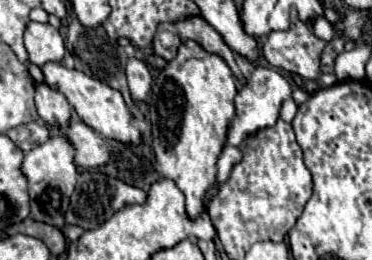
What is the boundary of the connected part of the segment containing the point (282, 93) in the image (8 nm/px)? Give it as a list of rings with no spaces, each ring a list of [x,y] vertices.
[[[256,67],[256,69],[254,69],[254,73],[252,73],[252,77],[248,79],[246,87],[242,87],[242,89],[238,91],[236,99],[234,99],[234,103],[236,103],[236,117],[232,119],[232,125],[230,125],[230,131],[228,131],[226,147],[224,147],[220,159],[218,159],[218,183],[216,183],[216,187],[210,189],[206,203],[210,201],[212,195],[218,193],[220,185],[230,177],[232,167],[242,159],[242,151],[240,151],[238,145],[240,145],[250,133],[274,125],[276,119],[278,119],[280,105],[282,105],[282,101],[288,99],[288,97],[292,97],[292,87],[290,87],[290,81],[288,81],[286,77],[282,77],[278,71],[268,69],[268,67]]]

